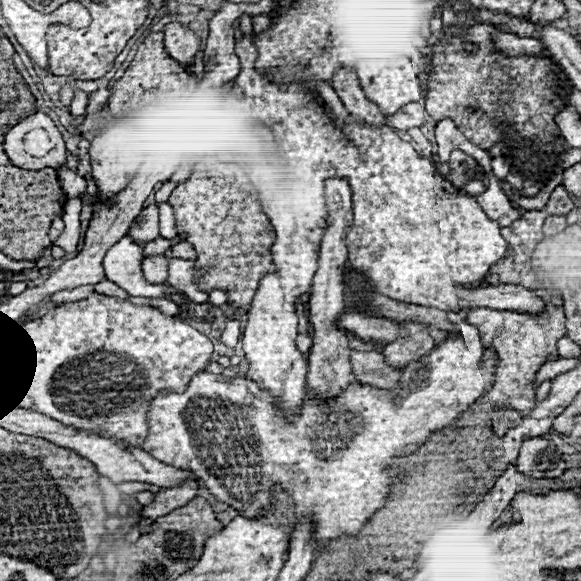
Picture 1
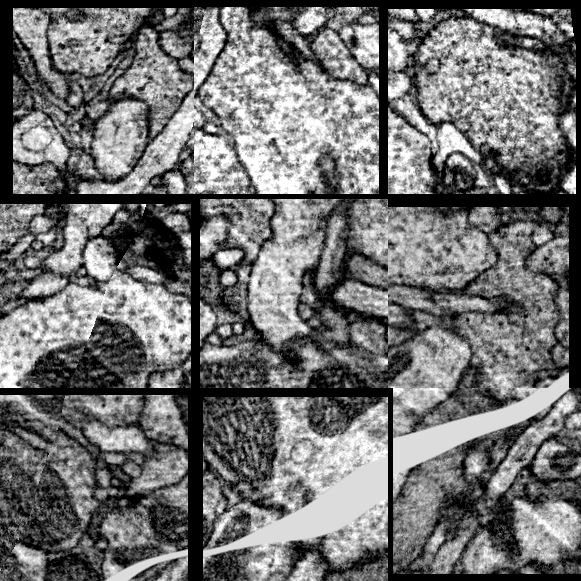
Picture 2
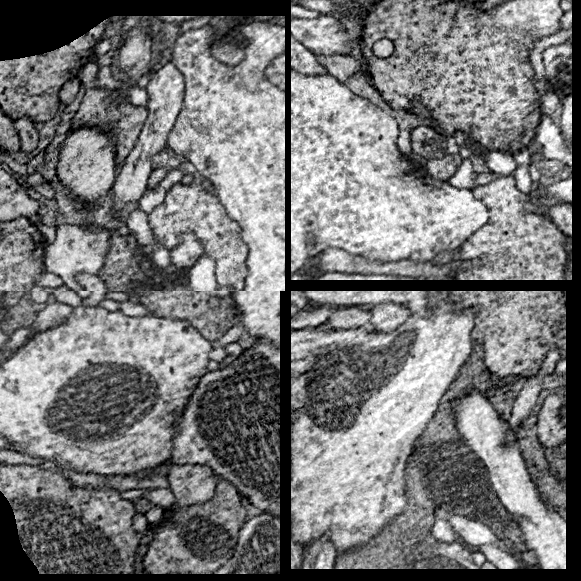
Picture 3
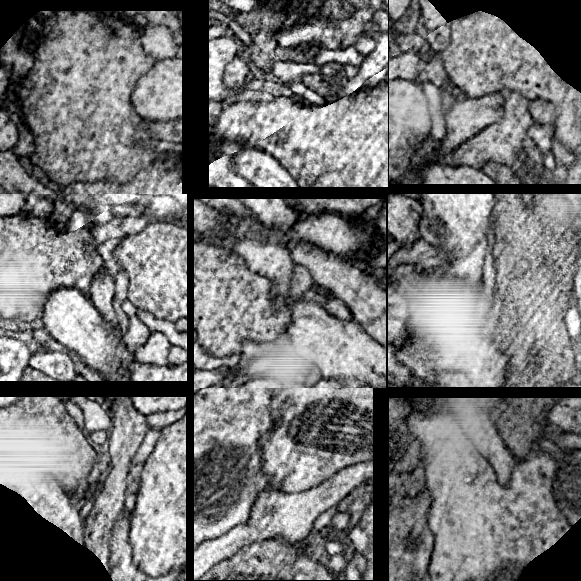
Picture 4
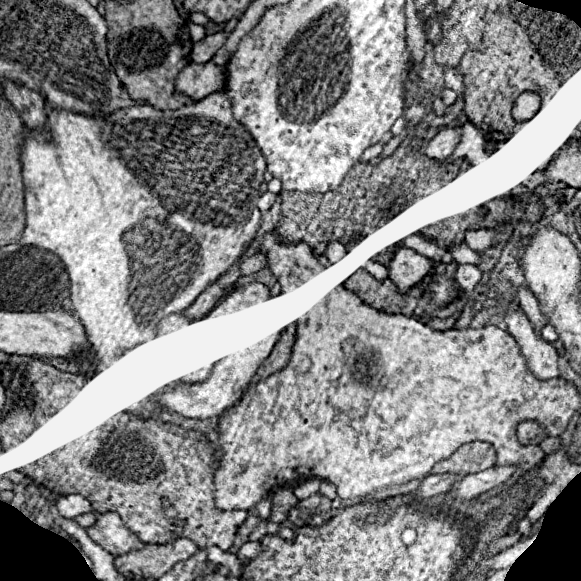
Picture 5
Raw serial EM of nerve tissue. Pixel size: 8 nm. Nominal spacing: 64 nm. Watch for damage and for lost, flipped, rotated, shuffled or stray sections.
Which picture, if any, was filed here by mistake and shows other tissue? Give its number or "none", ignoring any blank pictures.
none

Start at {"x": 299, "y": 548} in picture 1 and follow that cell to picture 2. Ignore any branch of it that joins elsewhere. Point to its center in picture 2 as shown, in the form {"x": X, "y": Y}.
{"x": 311, "y": 571}

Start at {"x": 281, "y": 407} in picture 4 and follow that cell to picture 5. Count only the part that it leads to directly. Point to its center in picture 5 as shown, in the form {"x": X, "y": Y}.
{"x": 149, "y": 213}

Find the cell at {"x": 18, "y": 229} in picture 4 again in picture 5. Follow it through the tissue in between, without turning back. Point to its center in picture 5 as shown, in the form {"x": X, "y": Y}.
{"x": 528, "y": 302}

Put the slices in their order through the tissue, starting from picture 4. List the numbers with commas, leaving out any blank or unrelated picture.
4, 1, 2, 3, 5

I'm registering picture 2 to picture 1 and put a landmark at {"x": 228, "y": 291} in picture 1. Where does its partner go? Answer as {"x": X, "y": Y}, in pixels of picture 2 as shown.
{"x": 230, "y": 259}

